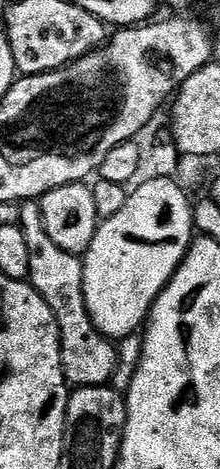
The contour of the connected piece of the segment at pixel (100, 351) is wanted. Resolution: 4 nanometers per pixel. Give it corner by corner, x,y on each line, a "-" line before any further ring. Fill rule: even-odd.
37,200
21,206
20,224
30,252
29,282
34,290
52,307
62,340
62,370
67,382
74,387
106,387
111,384
118,363
118,345
95,327
88,315
82,286
82,257
64,251
48,239
44,231
42,206

